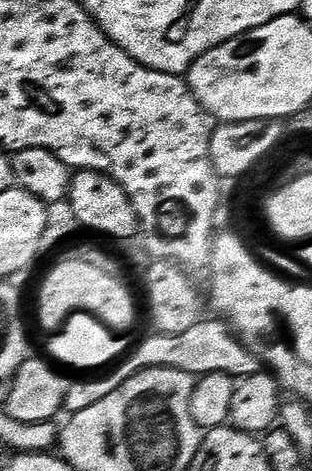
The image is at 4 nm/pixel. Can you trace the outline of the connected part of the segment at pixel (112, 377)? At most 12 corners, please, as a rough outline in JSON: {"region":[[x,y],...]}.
{"region":[[204,317],[176,335],[151,333],[100,379],[72,382],[76,415],[146,367],[196,377],[260,374],[261,360],[226,322]]}

